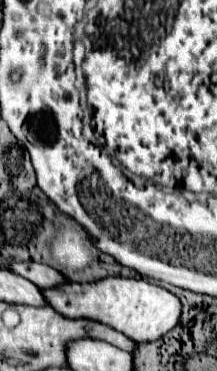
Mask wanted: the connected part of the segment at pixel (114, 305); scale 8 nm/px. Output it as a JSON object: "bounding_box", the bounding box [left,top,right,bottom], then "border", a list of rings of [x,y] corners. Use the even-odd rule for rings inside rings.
{"bounding_box":[44,276,180,342],"border":[[[110,276],[88,284],[66,282],[56,288],[44,290],[44,300],[50,308],[54,308],[62,316],[102,322],[126,334],[134,342],[158,340],[160,336],[164,336],[164,332],[170,332],[180,322],[180,300],[168,290],[150,284],[142,278]]]}

